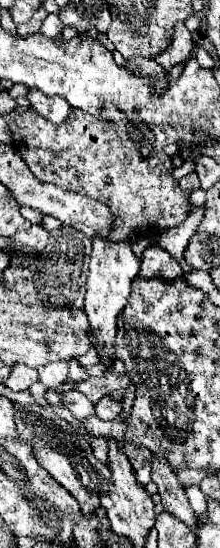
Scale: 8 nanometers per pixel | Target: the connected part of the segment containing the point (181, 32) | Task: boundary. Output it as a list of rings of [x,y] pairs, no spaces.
[[[177,23],[174,27],[173,39],[167,45],[167,51],[161,51],[159,57],[155,57],[155,61],[169,71],[175,63],[185,61],[193,51],[193,41],[191,41],[191,33],[183,23]]]

